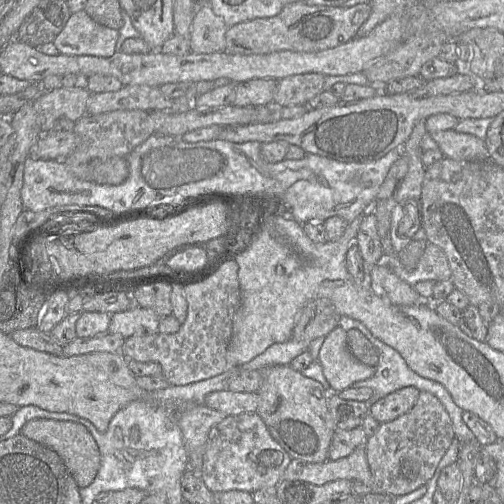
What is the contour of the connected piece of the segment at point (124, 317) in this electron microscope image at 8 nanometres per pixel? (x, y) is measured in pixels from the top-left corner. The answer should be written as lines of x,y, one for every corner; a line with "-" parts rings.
135,305
126,311
111,314
108,331
125,339
132,335
154,334
159,332
160,319
154,310

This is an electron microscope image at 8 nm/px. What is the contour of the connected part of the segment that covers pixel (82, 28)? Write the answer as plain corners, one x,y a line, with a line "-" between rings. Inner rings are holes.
84,10
70,15
53,41
60,54
68,56
111,57
119,32
95,22

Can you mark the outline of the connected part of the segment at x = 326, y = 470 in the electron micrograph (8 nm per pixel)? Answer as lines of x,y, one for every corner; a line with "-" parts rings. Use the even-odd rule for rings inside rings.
364,446
357,447
346,457
322,463
292,459
282,476
282,480
305,481
319,486
339,479
362,482
371,492
383,492
372,477

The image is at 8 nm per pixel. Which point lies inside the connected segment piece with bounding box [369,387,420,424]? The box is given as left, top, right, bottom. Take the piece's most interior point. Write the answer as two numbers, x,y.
400,402

